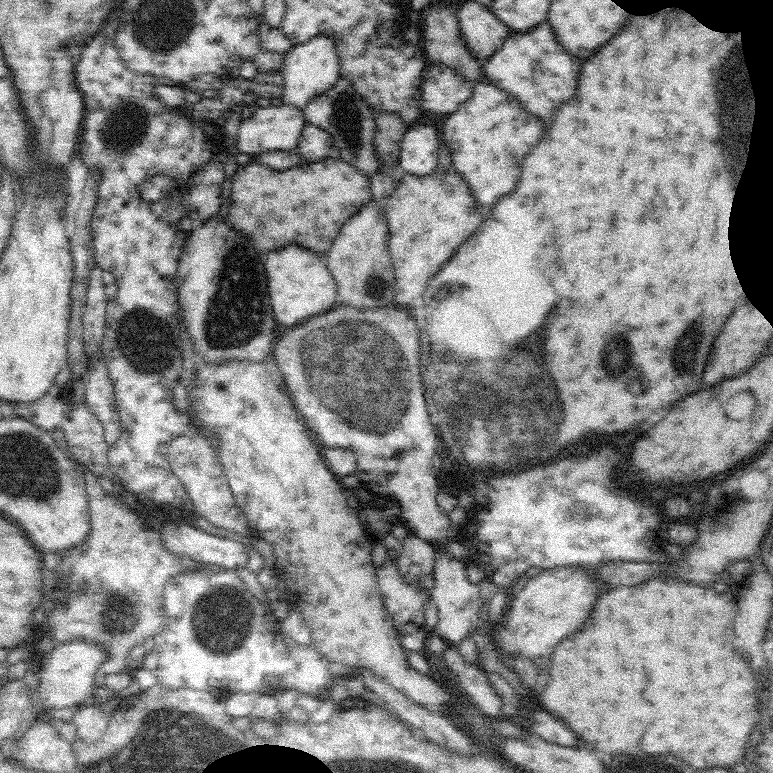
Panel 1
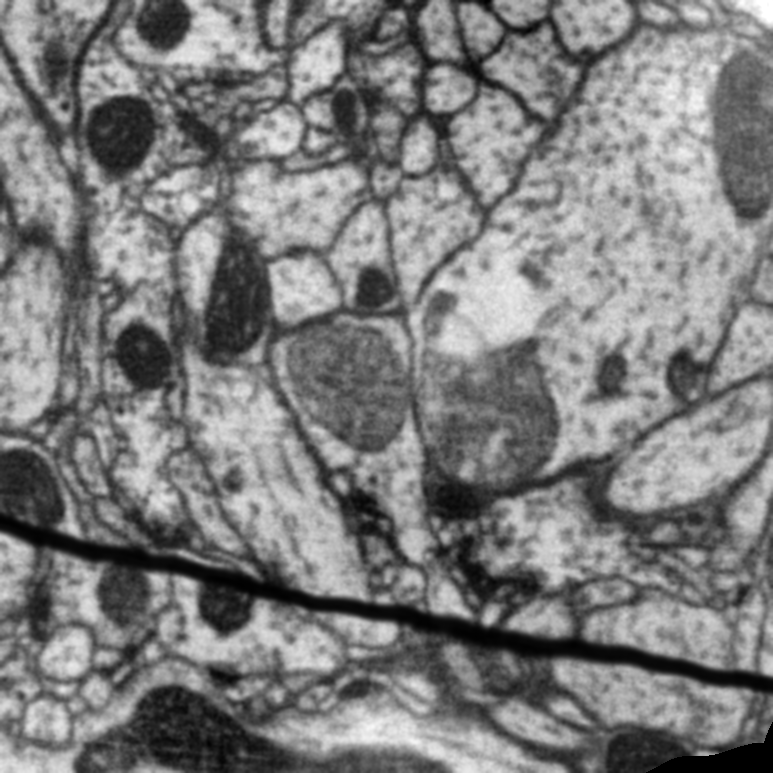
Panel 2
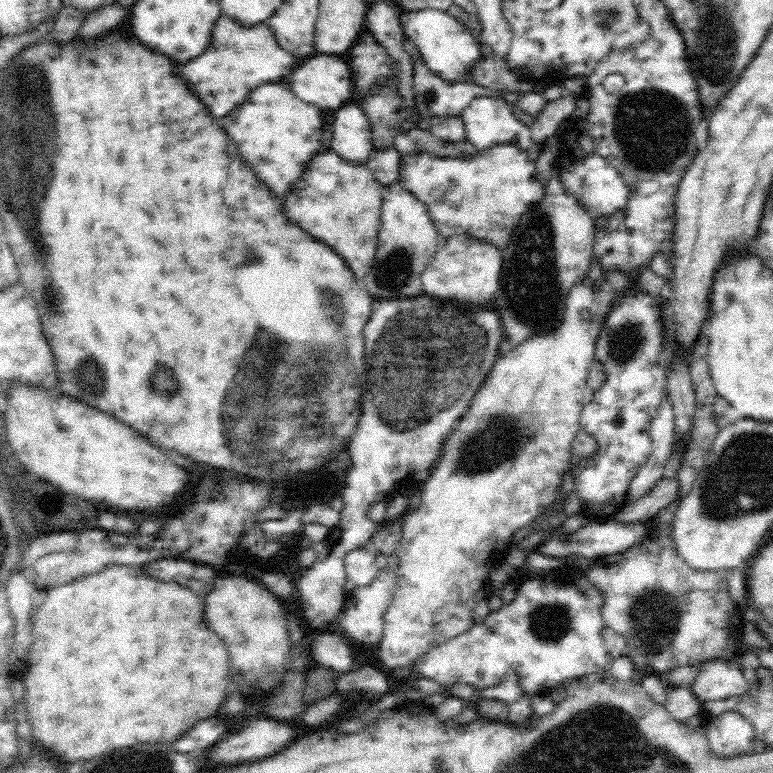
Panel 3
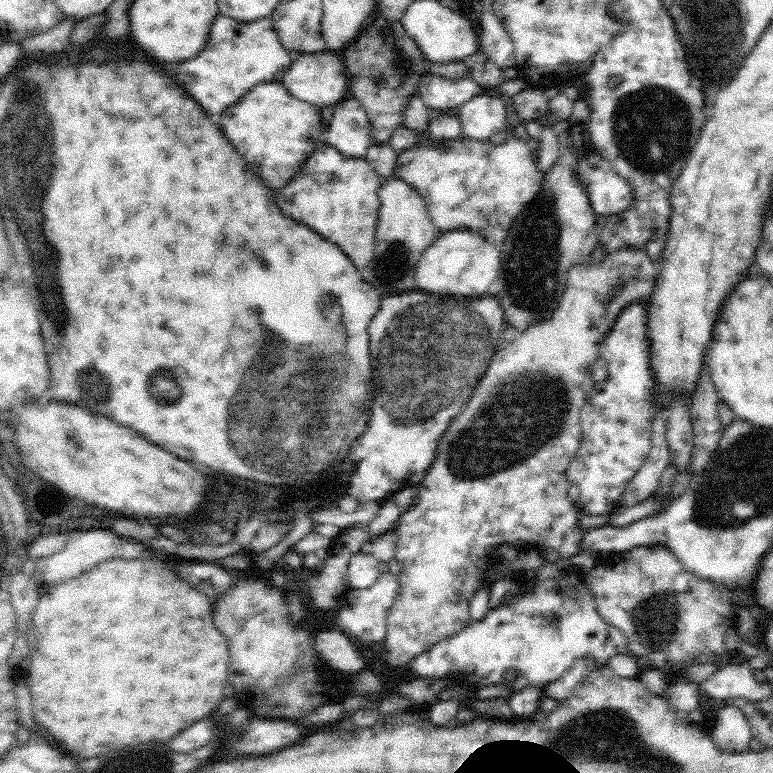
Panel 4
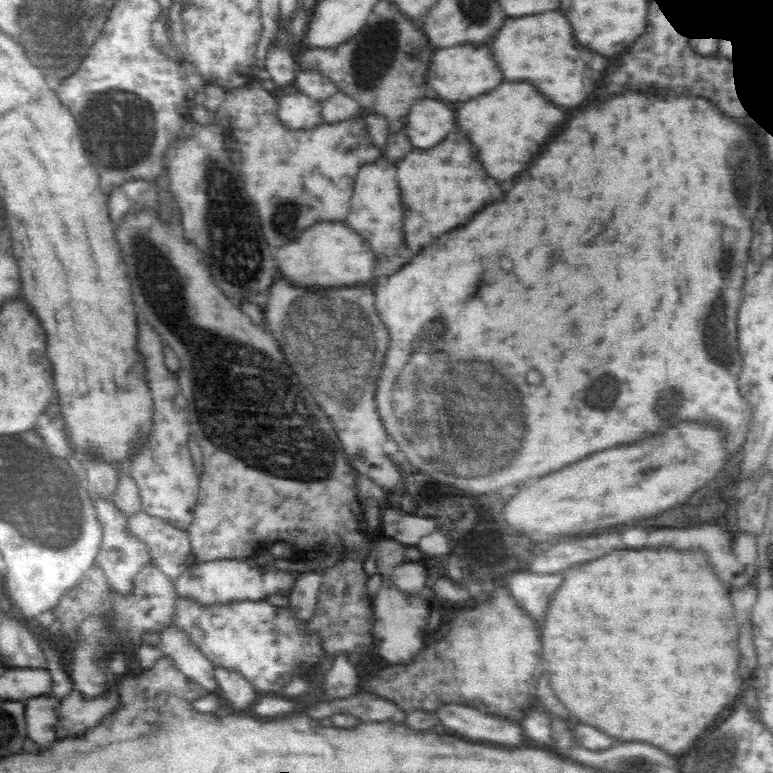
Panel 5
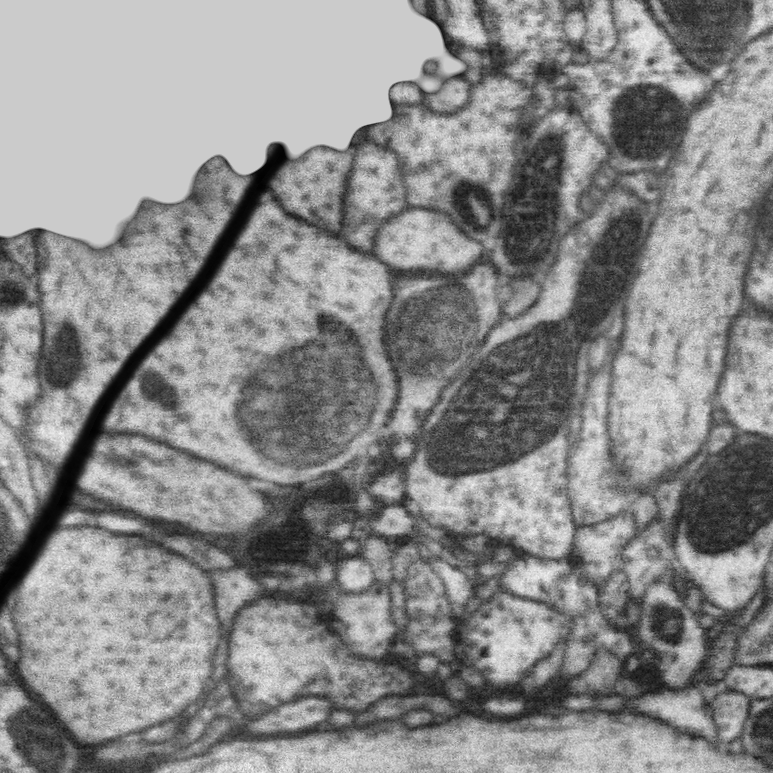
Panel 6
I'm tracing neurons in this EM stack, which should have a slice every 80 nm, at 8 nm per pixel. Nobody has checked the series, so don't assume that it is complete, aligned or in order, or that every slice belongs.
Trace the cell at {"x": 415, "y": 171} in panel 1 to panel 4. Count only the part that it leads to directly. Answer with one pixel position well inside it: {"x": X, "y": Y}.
{"x": 350, "y": 133}

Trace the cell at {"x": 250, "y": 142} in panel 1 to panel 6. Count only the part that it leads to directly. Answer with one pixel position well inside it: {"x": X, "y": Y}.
{"x": 449, "y": 94}

